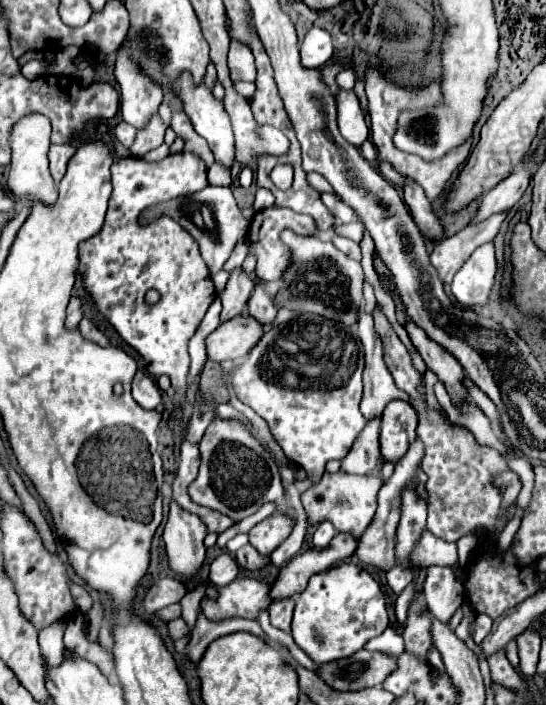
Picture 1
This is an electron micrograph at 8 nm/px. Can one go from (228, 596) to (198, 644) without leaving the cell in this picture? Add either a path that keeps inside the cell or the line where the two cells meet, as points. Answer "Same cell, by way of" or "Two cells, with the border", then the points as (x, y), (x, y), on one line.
Two cells, with the border (200, 609), (203, 611), (203, 614), (207, 616), (207, 618), (210, 618), (214, 621), (220, 621), (225, 620), (225, 618), (234, 617), (258, 620)

